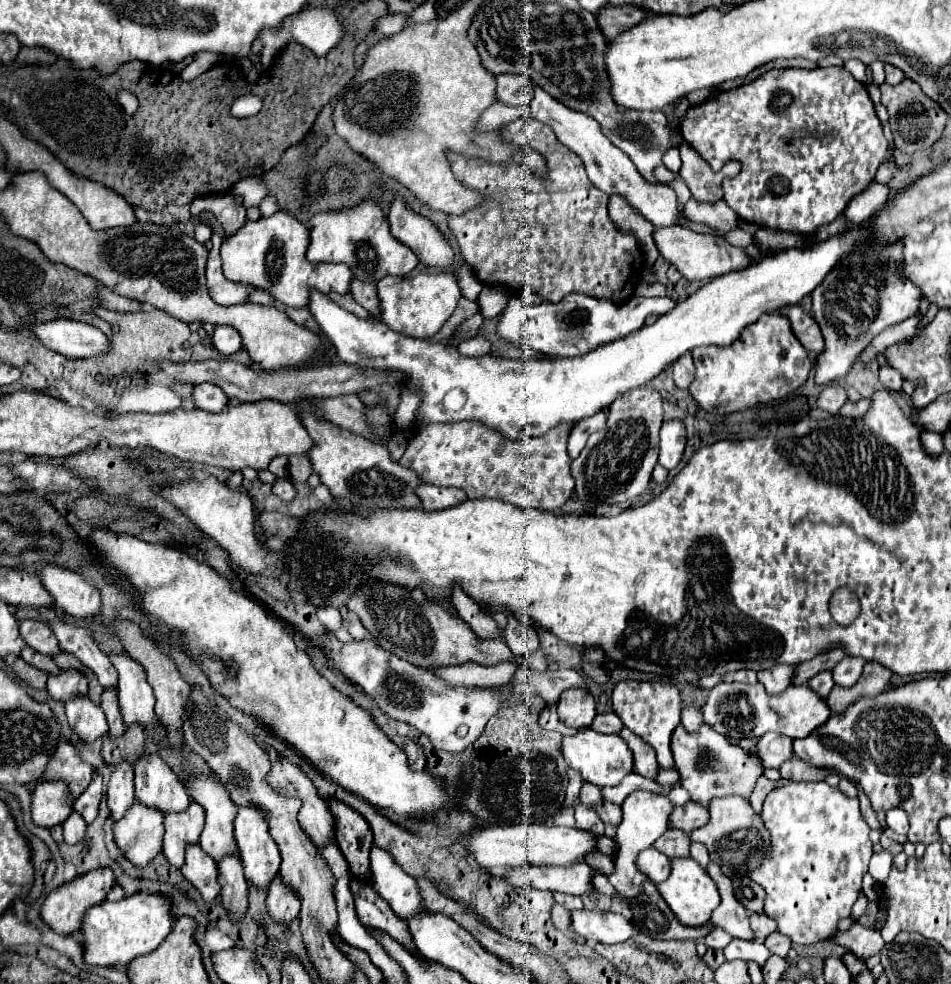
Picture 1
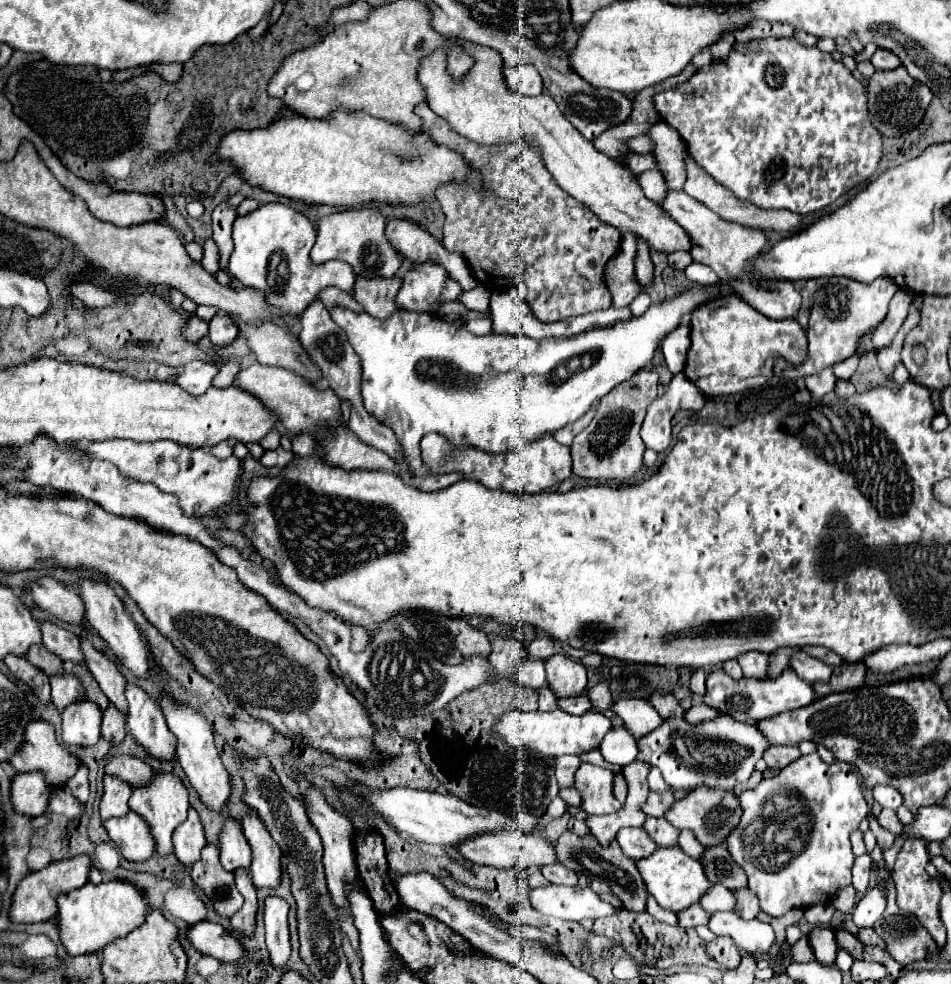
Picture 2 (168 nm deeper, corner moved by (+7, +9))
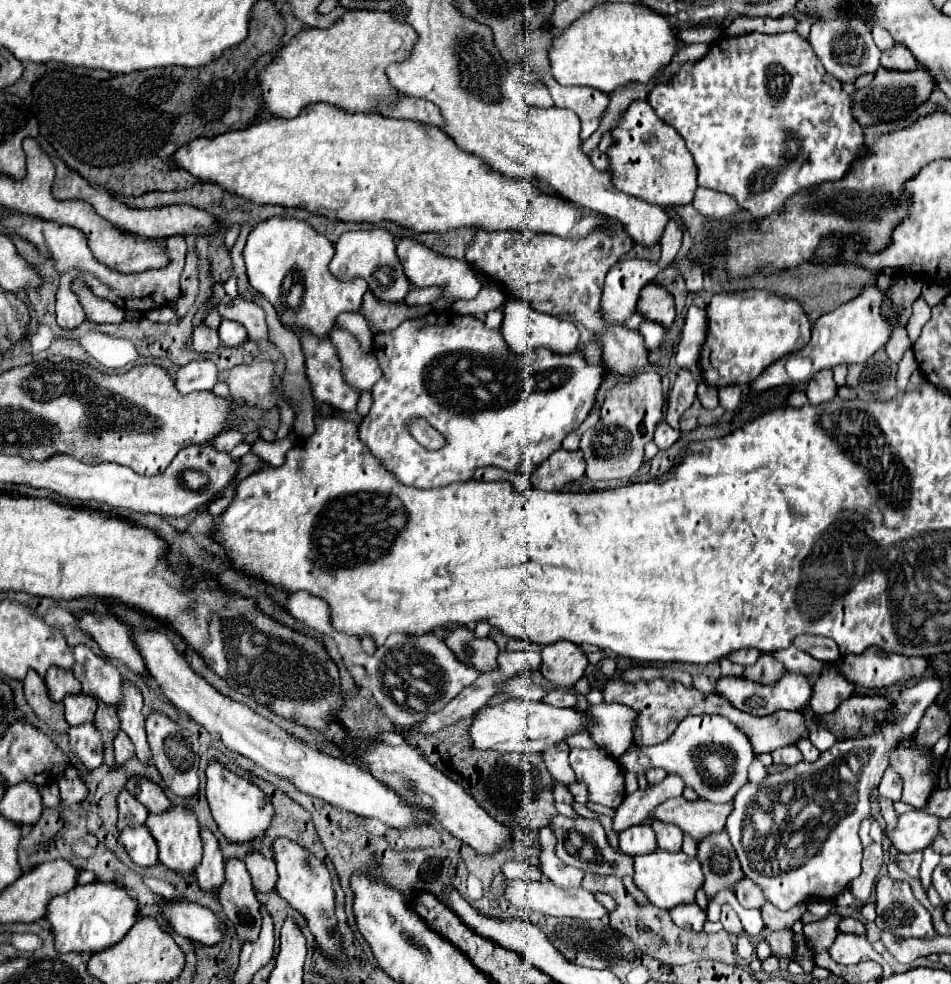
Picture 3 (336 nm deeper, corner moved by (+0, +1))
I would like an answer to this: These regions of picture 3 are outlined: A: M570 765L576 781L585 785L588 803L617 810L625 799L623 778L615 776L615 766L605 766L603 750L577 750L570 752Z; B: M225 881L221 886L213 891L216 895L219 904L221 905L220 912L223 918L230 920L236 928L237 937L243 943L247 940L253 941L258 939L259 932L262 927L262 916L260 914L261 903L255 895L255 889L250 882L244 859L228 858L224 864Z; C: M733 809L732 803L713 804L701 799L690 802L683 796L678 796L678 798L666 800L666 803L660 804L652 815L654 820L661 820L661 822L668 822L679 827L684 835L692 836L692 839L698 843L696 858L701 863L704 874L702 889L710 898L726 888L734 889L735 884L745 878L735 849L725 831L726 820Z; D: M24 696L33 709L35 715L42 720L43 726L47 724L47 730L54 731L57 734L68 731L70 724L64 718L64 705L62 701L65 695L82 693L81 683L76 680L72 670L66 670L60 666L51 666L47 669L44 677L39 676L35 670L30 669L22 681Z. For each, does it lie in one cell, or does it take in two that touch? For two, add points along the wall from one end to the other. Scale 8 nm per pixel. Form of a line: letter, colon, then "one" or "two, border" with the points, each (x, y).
A: one
B: one
C: two, border (724, 830), (711, 834), (698, 843)
D: two, border (44, 677), (43, 680), (48, 695), (53, 700), (61, 702)

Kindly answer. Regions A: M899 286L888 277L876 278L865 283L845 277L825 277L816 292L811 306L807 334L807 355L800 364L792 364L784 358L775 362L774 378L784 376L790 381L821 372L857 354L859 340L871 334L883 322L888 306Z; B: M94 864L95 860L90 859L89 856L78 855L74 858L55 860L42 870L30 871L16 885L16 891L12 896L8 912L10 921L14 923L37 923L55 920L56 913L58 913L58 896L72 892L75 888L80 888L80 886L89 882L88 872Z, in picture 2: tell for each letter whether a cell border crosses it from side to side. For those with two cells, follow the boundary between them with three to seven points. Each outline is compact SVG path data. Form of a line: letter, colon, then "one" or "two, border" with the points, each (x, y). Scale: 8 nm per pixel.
A: one
B: one

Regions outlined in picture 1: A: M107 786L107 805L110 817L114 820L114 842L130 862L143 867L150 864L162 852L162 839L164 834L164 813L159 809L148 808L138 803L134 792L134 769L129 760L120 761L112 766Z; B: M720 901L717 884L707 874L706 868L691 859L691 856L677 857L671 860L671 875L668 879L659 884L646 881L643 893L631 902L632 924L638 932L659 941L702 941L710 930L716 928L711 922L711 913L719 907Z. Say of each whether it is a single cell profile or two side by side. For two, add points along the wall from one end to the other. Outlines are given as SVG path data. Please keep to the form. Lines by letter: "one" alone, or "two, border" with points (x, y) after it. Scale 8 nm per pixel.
A: two, border (135, 800), (124, 814), (114, 822)
B: two, border (656, 884), (656, 890), (662, 899), (674, 916), (683, 924), (695, 927), (710, 921)

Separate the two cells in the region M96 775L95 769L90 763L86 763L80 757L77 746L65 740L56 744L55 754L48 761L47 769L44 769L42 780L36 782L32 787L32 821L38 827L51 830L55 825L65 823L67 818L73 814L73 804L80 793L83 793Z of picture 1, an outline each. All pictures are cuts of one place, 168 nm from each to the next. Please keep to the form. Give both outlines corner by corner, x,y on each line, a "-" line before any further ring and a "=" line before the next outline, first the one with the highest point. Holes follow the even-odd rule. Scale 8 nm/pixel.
61,740
56,744
55,754
48,761
47,769
44,769
42,780
65,781
72,796
77,798
91,784
95,775
94,767
80,757
77,746
=
39,780
32,787
32,821
38,827
51,830
73,814
75,801
65,781

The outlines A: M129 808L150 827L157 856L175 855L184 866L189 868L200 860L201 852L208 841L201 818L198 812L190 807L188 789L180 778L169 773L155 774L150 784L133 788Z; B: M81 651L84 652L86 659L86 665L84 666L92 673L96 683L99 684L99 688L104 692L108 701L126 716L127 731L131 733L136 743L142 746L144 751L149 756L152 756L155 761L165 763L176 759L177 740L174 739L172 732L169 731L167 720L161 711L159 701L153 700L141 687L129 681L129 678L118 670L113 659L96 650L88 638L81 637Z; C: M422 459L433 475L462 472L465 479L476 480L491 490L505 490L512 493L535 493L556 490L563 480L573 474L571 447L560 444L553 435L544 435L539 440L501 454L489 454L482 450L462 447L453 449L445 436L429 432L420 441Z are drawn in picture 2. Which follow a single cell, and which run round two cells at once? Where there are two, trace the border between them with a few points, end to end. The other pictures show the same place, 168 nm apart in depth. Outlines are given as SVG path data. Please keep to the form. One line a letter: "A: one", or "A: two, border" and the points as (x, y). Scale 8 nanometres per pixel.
A: two, border (191, 807), (186, 812), (186, 819), (172, 832), (173, 854)
B: two, border (128, 680), (124, 689), (128, 705), (126, 715)
C: one

